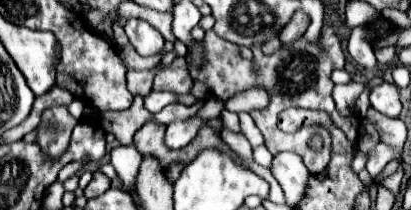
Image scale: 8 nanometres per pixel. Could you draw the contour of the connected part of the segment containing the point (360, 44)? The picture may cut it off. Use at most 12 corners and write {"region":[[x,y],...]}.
{"region":[[367,26],[353,28],[347,52],[361,68],[375,68]]}

